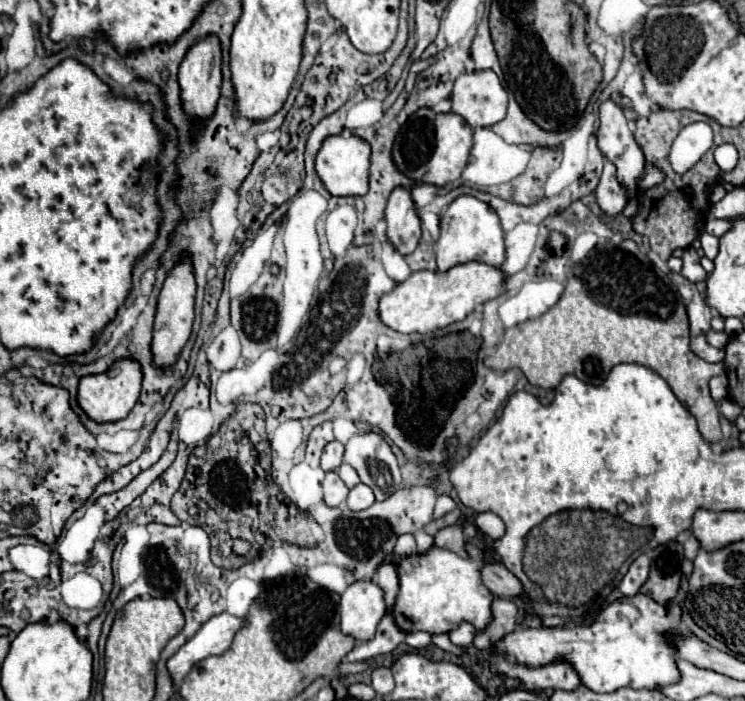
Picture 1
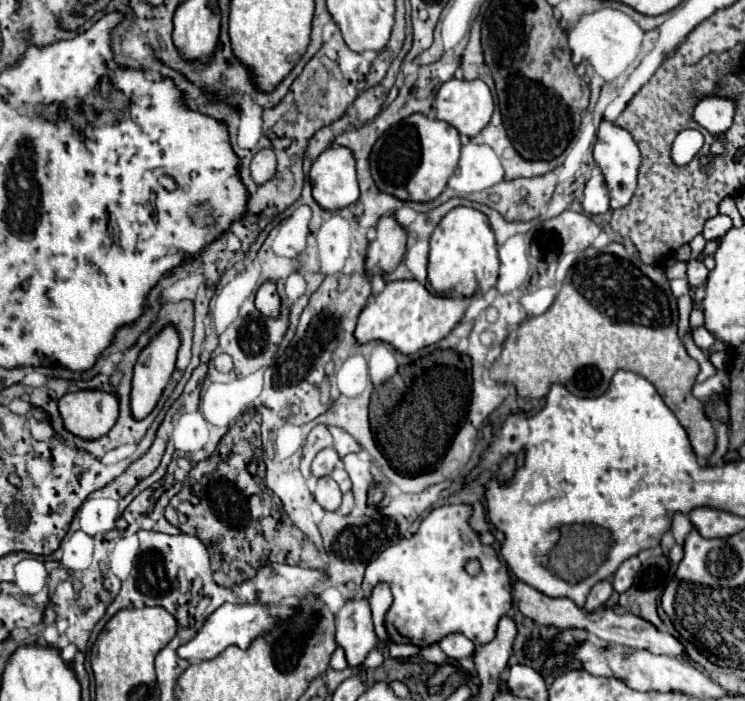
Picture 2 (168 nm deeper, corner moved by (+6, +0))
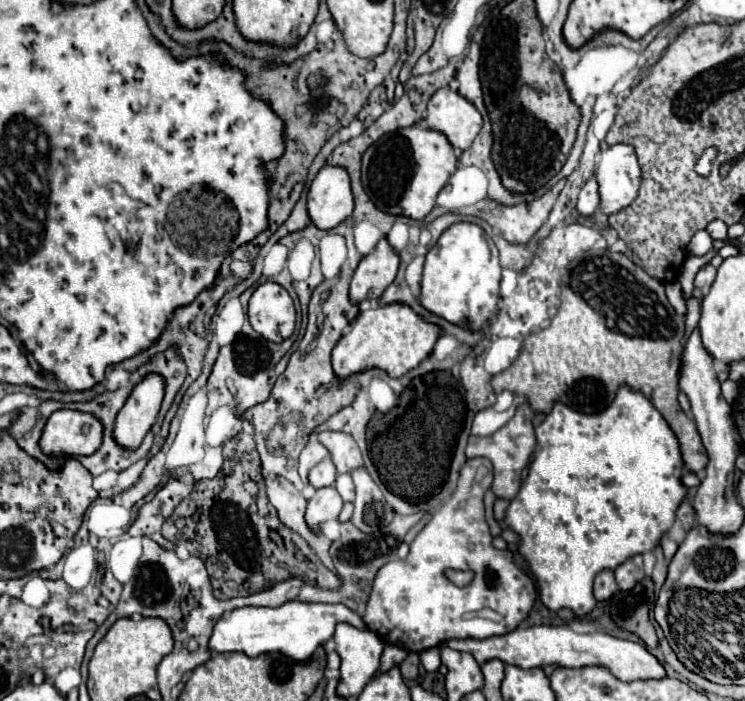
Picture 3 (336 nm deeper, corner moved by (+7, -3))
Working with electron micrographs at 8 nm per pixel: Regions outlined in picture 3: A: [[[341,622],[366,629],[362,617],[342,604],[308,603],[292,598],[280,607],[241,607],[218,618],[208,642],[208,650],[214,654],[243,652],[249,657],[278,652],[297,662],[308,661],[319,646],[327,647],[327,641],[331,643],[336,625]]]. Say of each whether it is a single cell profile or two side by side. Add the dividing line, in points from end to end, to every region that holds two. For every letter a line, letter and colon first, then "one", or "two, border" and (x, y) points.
A: one

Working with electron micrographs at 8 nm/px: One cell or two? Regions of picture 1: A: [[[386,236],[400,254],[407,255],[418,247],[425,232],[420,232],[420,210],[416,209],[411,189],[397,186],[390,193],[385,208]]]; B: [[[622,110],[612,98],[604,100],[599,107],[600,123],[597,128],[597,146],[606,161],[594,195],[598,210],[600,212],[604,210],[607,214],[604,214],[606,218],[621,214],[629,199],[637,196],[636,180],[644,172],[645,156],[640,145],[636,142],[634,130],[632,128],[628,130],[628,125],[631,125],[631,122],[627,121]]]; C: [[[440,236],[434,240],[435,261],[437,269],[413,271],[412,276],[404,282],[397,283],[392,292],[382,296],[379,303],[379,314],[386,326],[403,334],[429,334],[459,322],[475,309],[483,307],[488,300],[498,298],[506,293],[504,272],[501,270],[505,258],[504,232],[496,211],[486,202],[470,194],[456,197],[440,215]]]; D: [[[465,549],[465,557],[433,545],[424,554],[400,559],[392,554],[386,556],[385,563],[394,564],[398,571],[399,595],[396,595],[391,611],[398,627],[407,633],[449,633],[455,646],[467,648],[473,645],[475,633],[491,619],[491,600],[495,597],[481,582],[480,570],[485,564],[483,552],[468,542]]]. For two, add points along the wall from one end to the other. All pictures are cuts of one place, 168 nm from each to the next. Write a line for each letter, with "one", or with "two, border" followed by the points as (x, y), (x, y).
A: one
B: two, border (606, 160), (610, 160), (614, 164), (615, 175), (627, 191), (628, 199)
C: two, border (500, 267), (472, 259), (455, 263), (443, 271), (437, 269)
D: two, border (477, 630), (467, 620), (463, 620), (448, 632)

